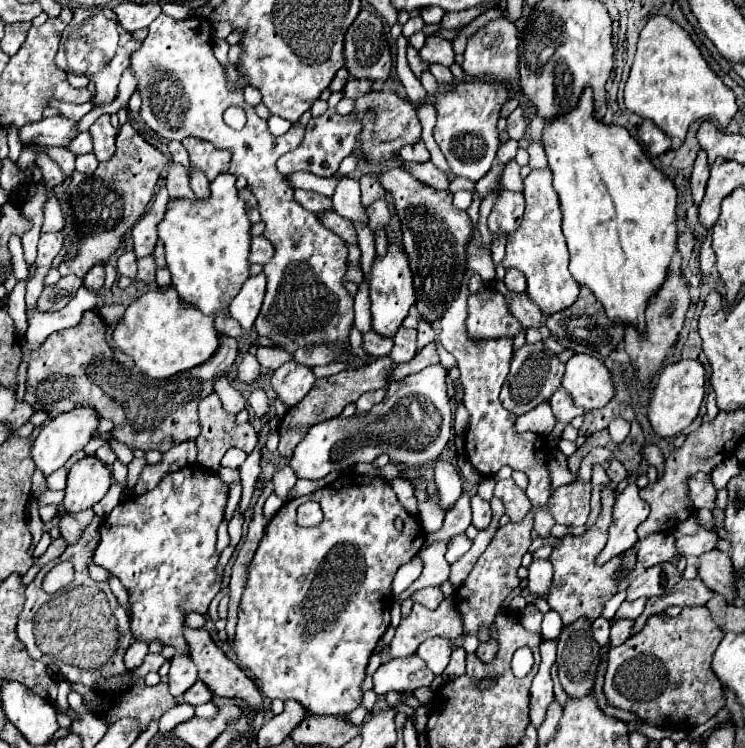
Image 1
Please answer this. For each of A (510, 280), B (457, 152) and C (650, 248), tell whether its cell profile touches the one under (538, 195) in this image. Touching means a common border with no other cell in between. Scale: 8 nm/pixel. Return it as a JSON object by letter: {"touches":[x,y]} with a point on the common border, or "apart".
{"A":{"touches":[522,273]},"B":"apart","C":{"touches":[561,226]}}

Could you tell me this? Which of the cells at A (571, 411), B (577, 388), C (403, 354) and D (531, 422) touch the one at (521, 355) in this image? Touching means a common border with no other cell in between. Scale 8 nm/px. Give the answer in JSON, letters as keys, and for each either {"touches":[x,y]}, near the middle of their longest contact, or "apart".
{"A":{"touches":[553,391]},"B":{"touches":[563,373]},"C":"apart","D":{"touches":[531,409]}}

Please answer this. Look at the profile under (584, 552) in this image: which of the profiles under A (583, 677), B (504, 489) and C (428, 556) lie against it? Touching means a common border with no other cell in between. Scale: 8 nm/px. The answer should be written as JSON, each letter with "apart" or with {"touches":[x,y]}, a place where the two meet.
{"A":{"touches":[578,618]},"B":"apart","C":"apart"}

